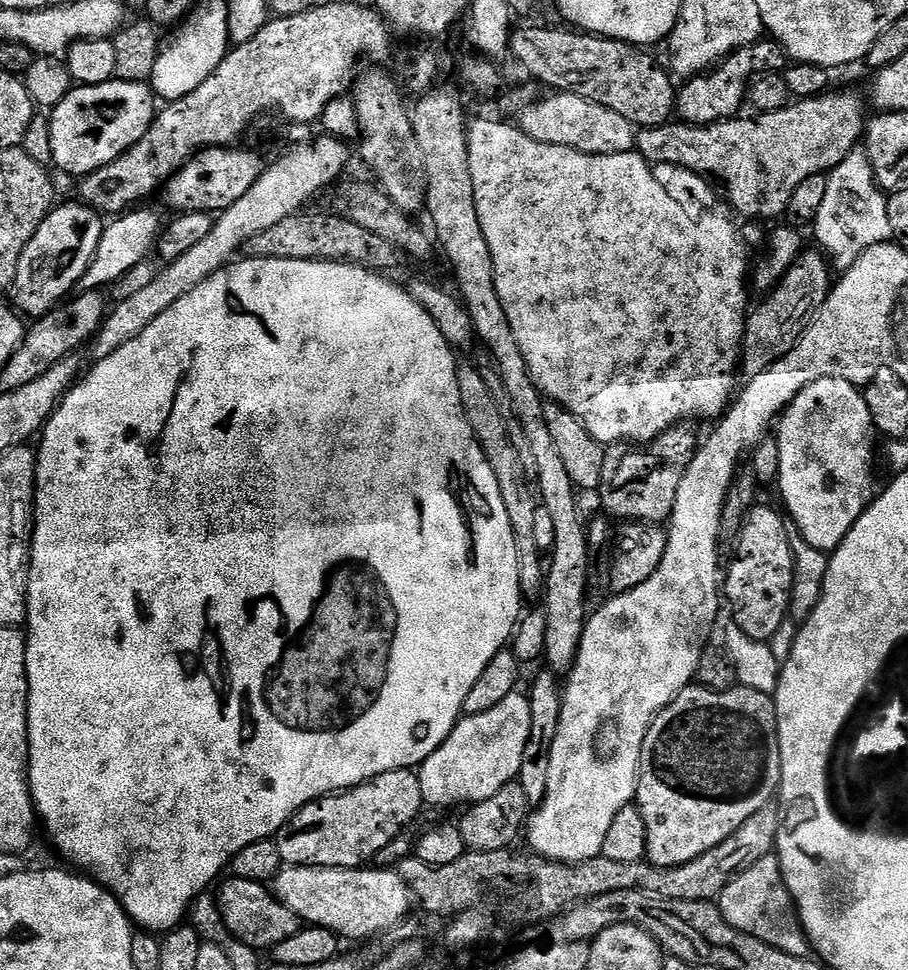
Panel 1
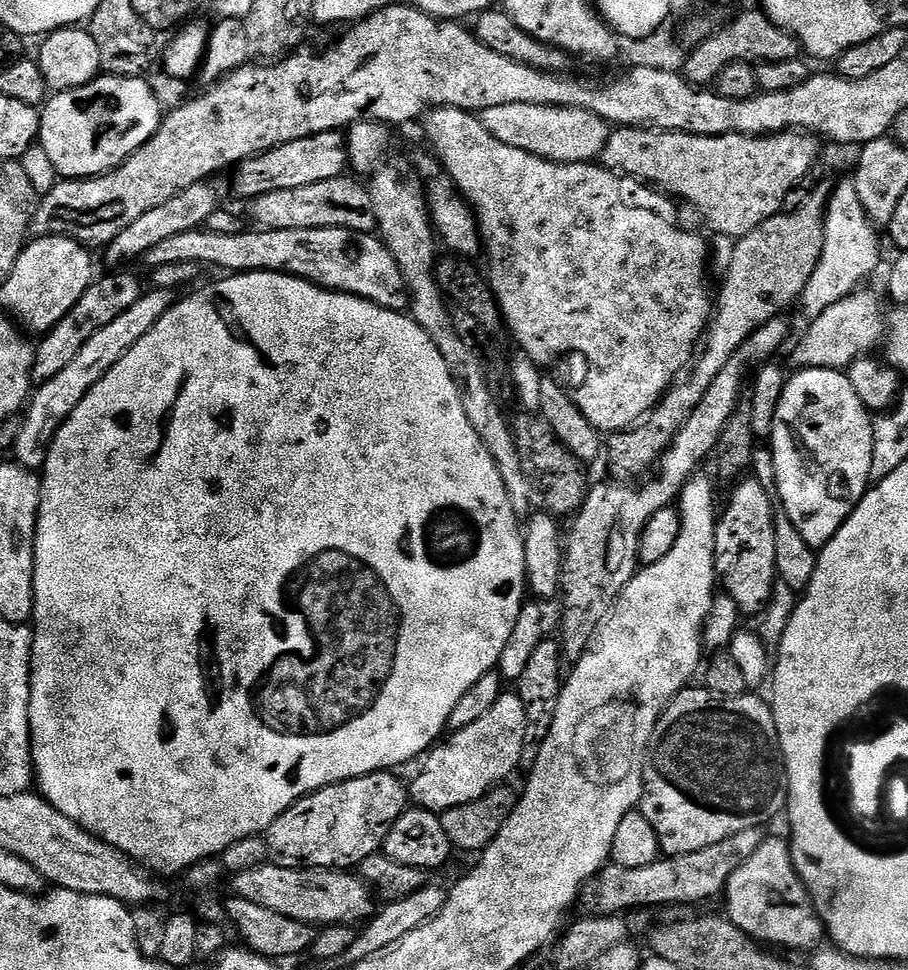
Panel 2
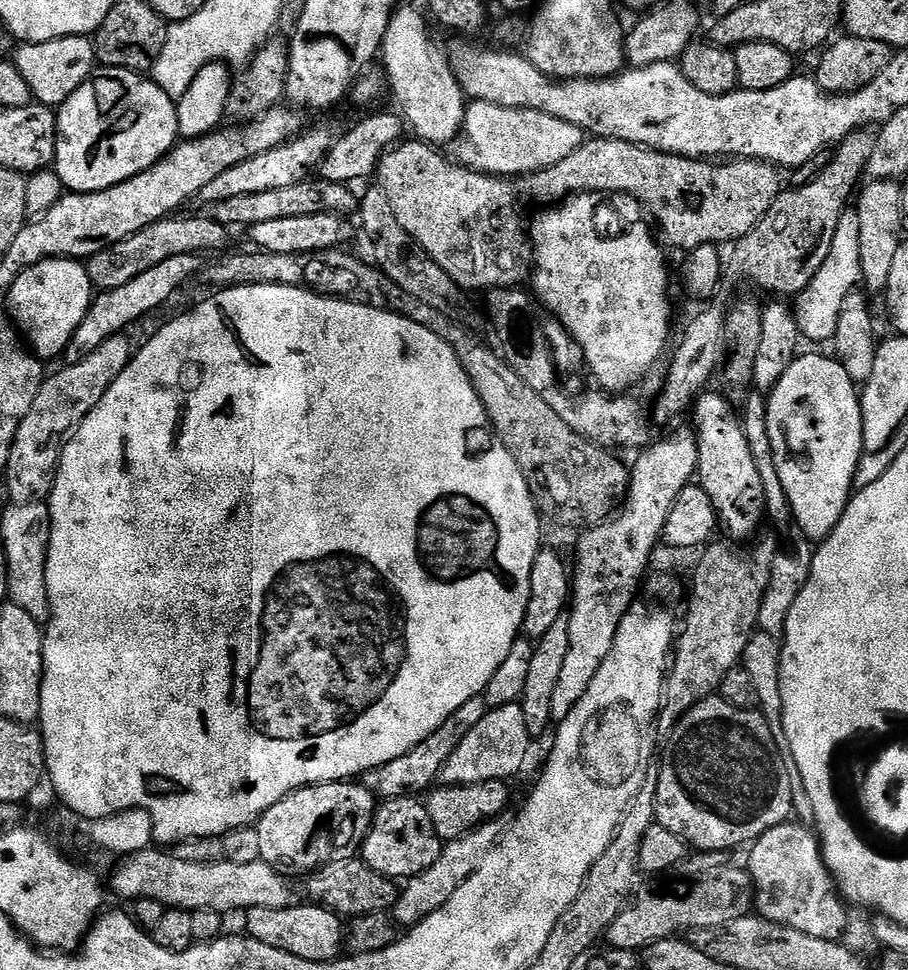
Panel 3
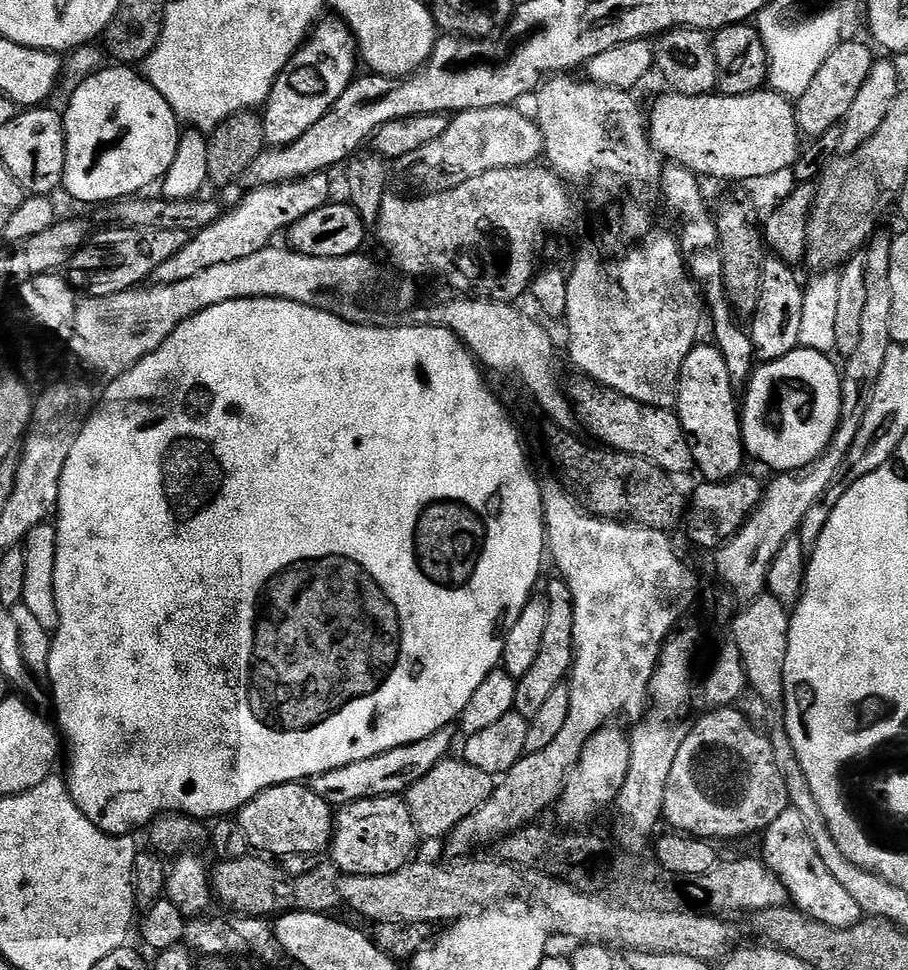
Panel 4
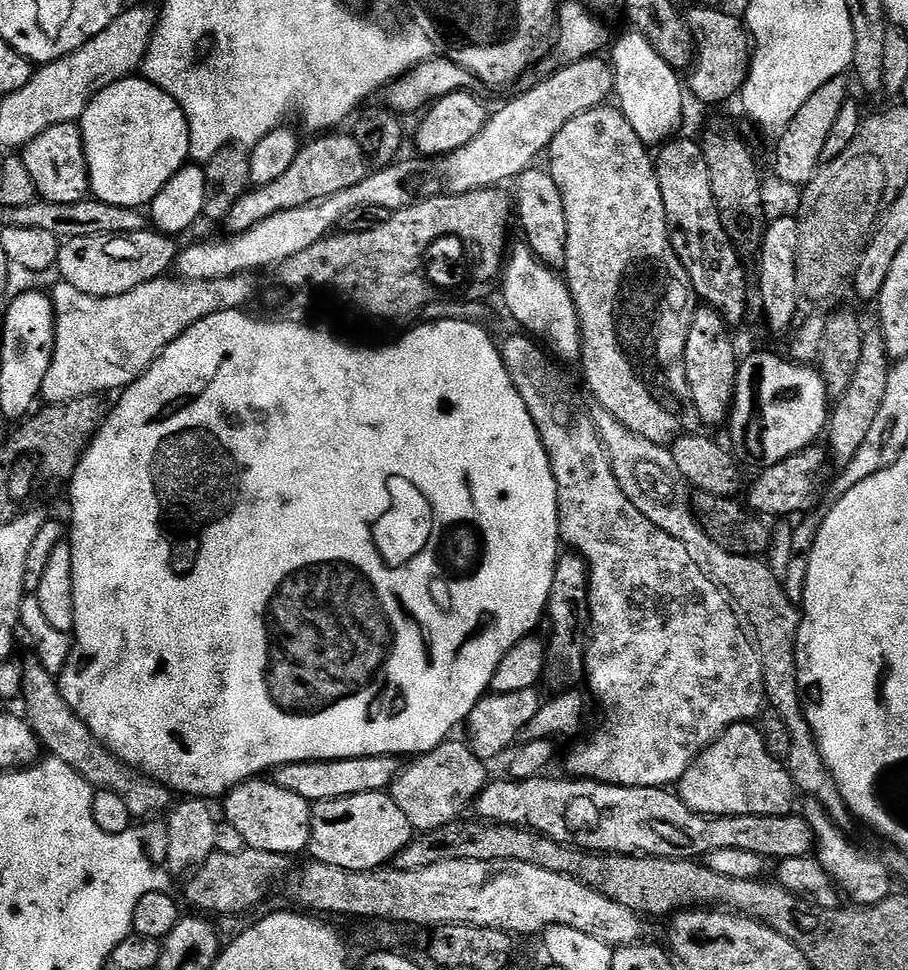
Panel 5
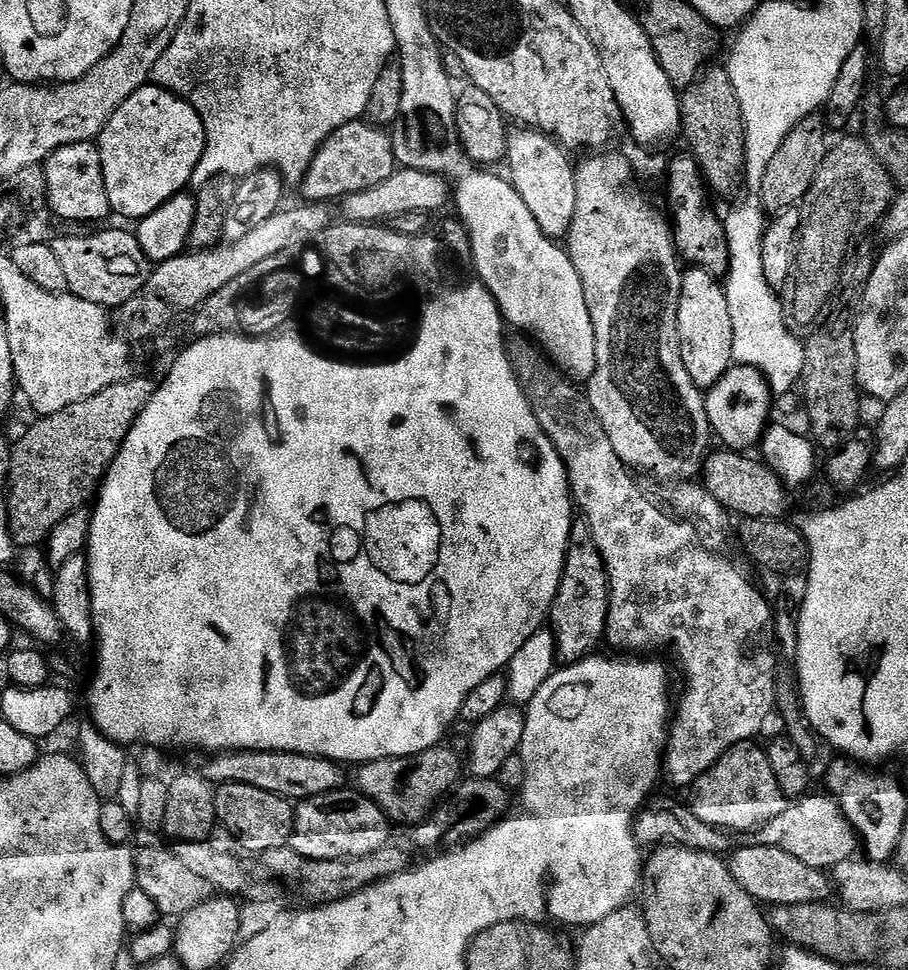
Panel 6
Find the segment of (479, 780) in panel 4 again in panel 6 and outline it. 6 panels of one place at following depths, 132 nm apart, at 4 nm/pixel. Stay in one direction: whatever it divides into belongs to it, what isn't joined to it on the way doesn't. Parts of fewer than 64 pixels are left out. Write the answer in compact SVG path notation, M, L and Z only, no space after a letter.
M444 747L428 748L424 752L419 752L413 756L397 756L391 760L370 760L367 764L359 765L355 769L355 791L361 792L363 796L375 802L388 815L389 821L396 823L397 820L398 823L405 824L405 826L418 824L441 800L445 799L451 793L457 784L461 783L461 757L459 760L450 749Z

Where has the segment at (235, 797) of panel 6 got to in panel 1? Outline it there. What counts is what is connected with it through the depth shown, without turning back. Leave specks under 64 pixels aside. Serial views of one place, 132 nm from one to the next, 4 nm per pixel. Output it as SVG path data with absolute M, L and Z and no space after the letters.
M399 768L393 772L386 774L378 774L373 780L367 780L365 784L360 784L356 788L349 788L343 792L334 792L330 796L323 796L320 800L310 802L305 808L299 808L286 822L286 826L282 826L282 830L278 830L275 834L276 845L278 846L278 854L281 861L285 865L295 866L297 868L358 868L369 863L371 858L379 857L380 851L390 842L394 842L396 836L401 835L405 831L404 827L407 824L412 824L416 820L416 815L419 814L420 808L425 807L424 799L422 798L422 786L420 785L419 775L413 769Z

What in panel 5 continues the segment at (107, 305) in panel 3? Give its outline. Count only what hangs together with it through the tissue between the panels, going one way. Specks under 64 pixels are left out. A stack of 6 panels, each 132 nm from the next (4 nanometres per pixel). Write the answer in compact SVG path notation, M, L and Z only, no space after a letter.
M320 134L312 138L309 144L305 143L301 147L298 158L294 158L290 170L286 170L282 178L262 188L245 192L244 197L234 206L234 210L230 210L226 221L226 227L229 228L227 231L232 234L245 232L258 226L260 222L266 222L266 218L274 218L274 214L313 204L342 190L350 190L350 186L358 186L358 182L362 182L362 178L370 171L364 147L355 135L336 135L340 134Z

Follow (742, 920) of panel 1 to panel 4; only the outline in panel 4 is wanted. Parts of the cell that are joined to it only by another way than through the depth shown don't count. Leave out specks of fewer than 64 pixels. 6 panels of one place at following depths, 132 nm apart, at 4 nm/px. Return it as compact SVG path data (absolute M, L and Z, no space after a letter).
M790 806L782 810L782 814L778 814L778 818L774 818L774 822L764 829L762 839L764 864L778 877L782 886L786 886L789 901L799 912L835 928L849 928L860 923L862 913L858 902L850 898L846 886L841 886L834 879L834 874L826 870L826 862L818 858L818 849L810 838L810 830L806 830L806 818L802 818L796 808Z

